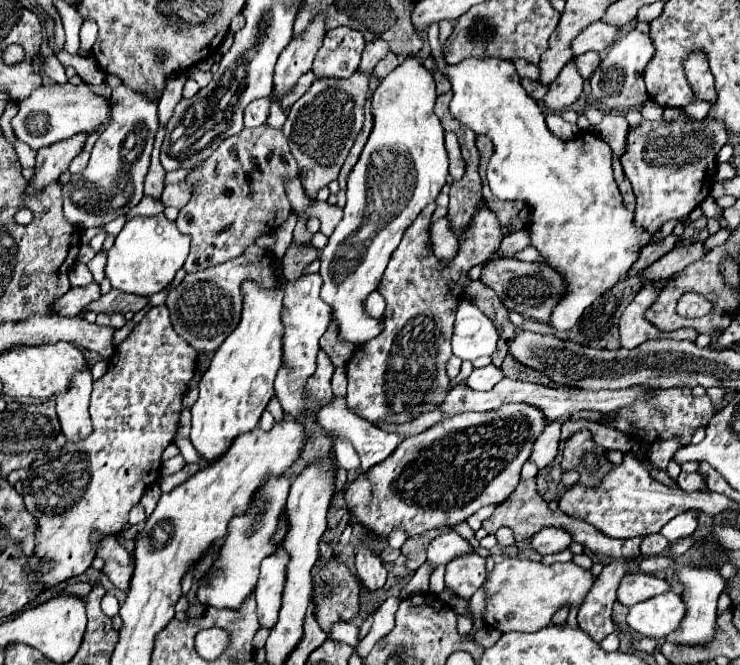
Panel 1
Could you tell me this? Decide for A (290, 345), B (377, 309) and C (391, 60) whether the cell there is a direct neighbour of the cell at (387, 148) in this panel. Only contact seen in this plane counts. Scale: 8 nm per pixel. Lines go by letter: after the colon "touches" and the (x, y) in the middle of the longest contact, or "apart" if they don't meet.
A: touches (324, 300)
B: touches (365, 309)
C: touches (391, 71)

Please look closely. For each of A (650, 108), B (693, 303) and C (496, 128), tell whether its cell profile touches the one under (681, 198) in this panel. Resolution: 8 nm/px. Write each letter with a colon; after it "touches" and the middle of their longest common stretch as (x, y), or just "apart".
A: touches (652, 120)
B: apart
C: touches (641, 225)

